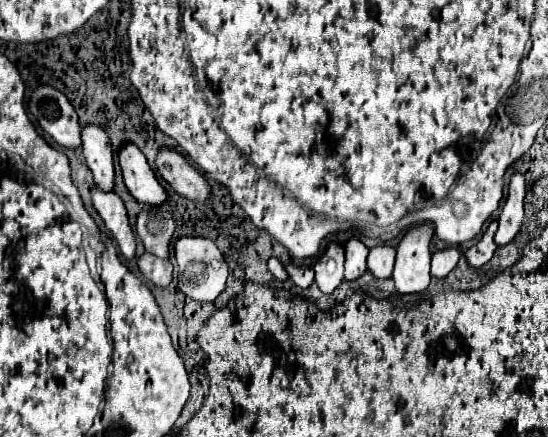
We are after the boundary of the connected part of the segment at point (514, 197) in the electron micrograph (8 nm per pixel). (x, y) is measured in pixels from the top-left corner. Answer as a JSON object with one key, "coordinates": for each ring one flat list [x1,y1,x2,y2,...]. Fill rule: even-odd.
{"coordinates":[[515,172,509,180,507,200,499,216,499,228,495,232,497,246,509,244,519,232,519,226,523,222,523,200,525,200,525,180,523,180,523,174]]}

